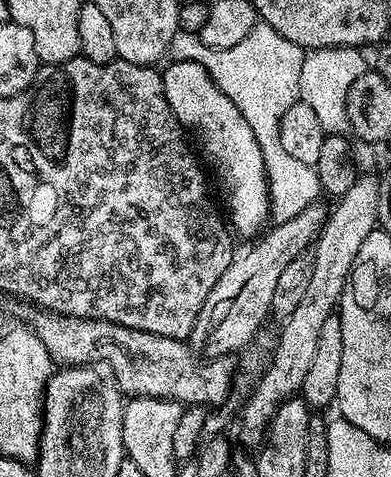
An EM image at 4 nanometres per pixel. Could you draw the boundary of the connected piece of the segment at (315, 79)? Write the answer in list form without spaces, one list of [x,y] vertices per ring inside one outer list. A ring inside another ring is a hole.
[[[325,47],[310,49],[303,58],[301,66],[299,97],[307,106],[316,111],[321,128],[328,135],[344,135],[350,131],[348,124],[347,98],[349,87],[364,72],[369,62],[358,48]]]

